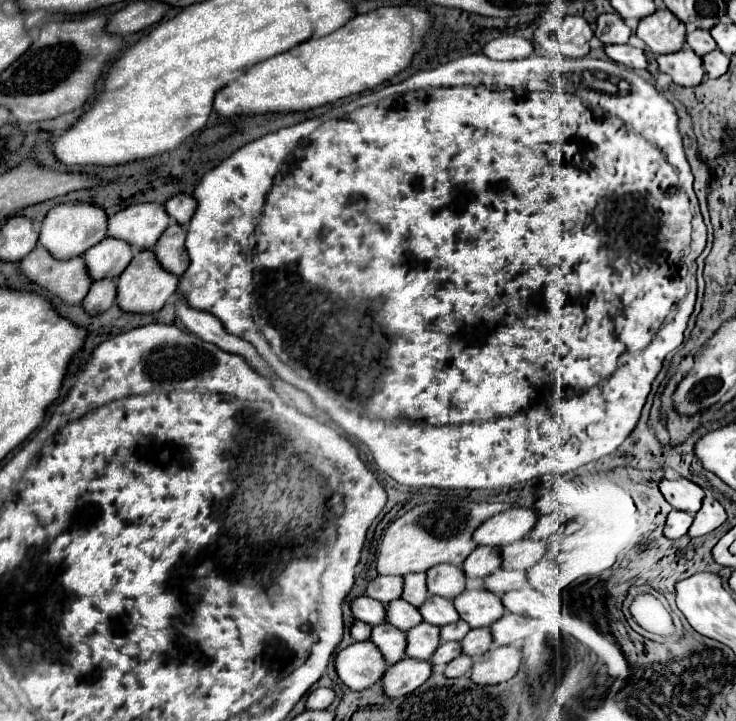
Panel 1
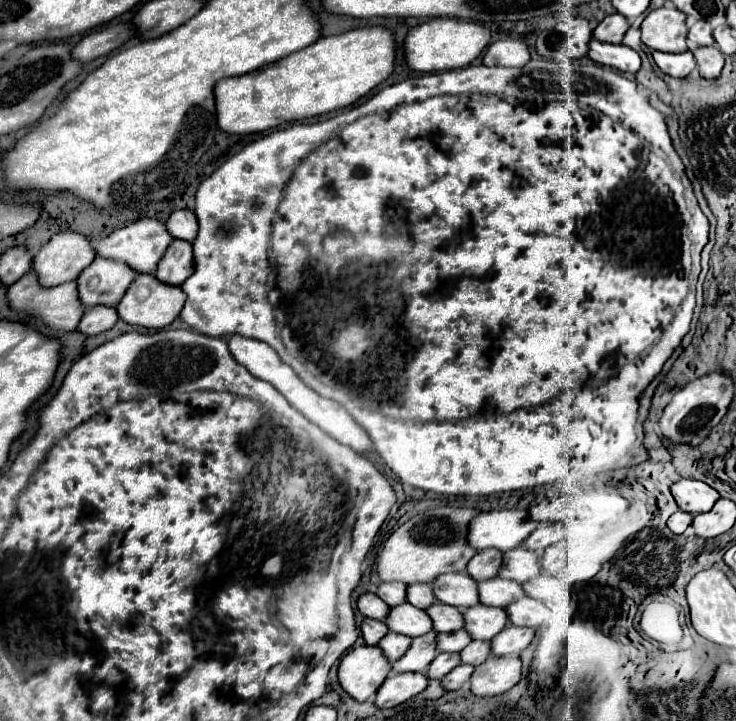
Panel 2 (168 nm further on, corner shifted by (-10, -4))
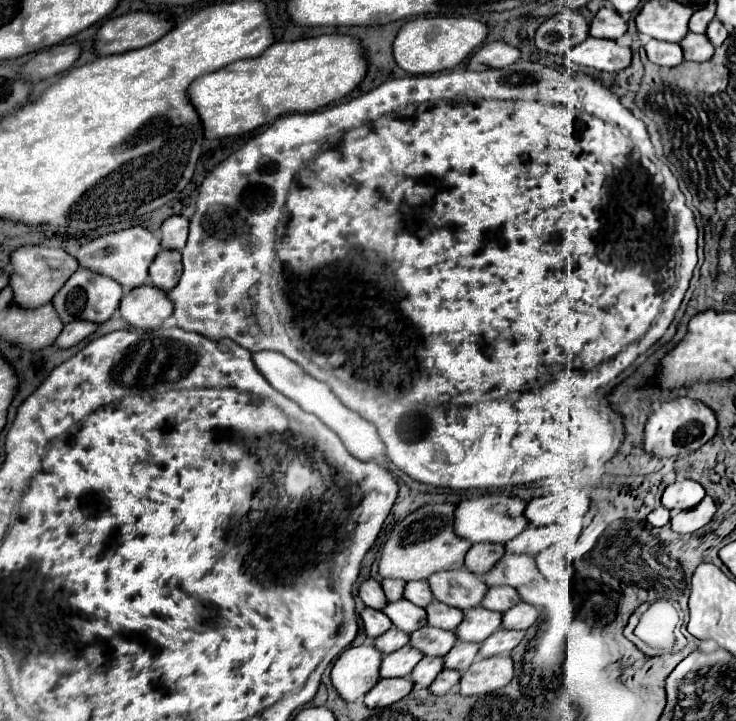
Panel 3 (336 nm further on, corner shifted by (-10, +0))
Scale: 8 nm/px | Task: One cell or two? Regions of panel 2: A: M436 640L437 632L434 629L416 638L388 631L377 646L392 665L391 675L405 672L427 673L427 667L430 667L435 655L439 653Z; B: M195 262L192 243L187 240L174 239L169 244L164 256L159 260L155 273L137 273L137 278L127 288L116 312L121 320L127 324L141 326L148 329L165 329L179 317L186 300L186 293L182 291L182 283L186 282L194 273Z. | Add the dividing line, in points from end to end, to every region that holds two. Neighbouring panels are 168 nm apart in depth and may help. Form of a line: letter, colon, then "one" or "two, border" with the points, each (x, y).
A: two, border (413, 638), (409, 648), (391, 663)
B: two, border (155, 273), (165, 283), (181, 286)

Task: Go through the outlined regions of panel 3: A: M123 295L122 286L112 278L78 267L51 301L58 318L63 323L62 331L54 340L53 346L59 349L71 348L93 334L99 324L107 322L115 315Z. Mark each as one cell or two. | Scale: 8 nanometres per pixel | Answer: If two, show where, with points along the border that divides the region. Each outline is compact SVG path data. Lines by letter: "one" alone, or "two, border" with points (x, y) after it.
A: two, border (63, 325), (78, 319), (91, 321), (97, 325)

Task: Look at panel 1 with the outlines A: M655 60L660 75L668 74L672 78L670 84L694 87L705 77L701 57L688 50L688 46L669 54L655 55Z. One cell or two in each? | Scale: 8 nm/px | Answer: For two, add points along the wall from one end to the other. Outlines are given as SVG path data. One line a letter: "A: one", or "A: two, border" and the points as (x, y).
A: one

